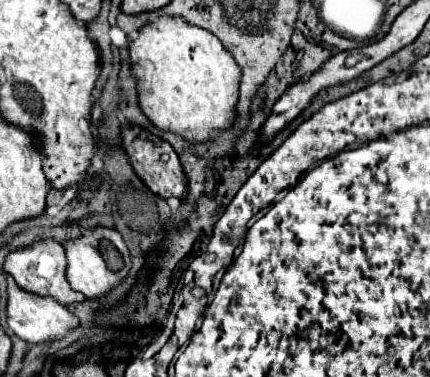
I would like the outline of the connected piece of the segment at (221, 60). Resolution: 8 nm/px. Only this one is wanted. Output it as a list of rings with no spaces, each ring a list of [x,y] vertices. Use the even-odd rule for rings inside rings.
[[[161,17],[153,25],[147,25],[139,31],[139,37],[129,43],[129,53],[133,73],[137,75],[139,105],[157,129],[171,131],[189,143],[207,143],[233,125],[239,101],[241,67],[211,31],[195,27],[177,17]]]

